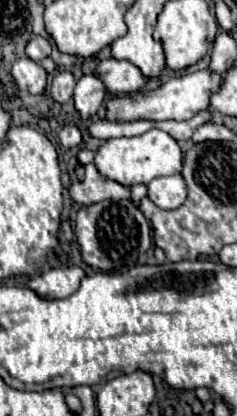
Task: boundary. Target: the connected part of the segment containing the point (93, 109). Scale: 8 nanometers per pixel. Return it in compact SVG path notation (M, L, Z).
M83 75L75 85L75 109L81 113L83 119L93 117L103 107L105 95L105 85L97 75Z

